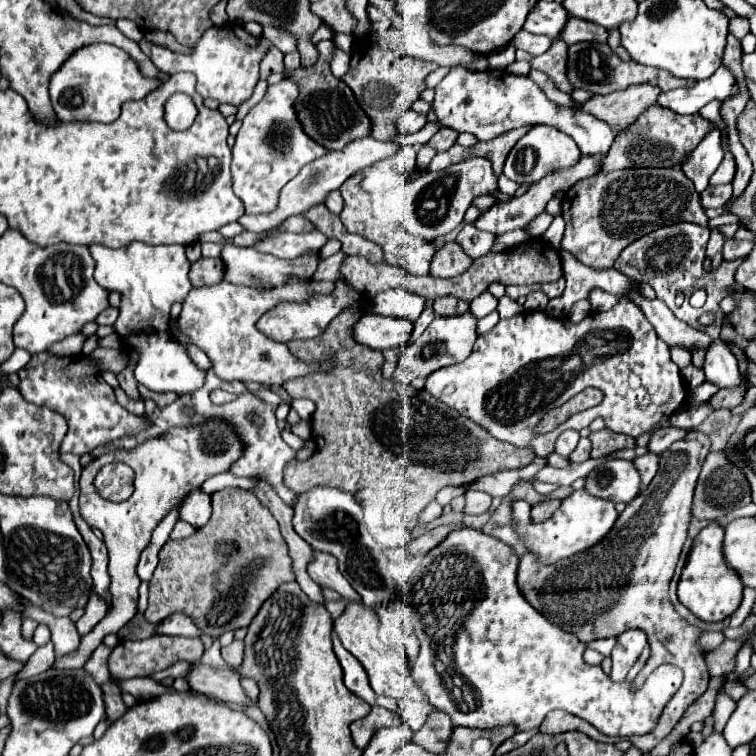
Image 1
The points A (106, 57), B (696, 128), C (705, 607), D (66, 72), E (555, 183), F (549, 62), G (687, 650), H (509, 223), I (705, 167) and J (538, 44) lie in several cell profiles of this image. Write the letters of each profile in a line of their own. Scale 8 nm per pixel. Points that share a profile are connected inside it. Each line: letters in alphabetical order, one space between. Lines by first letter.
A D
B
C
E H
F
G
I
J

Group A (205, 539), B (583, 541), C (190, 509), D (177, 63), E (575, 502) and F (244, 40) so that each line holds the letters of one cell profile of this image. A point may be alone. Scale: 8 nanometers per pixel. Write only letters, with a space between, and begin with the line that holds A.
A
B E
C
D F

